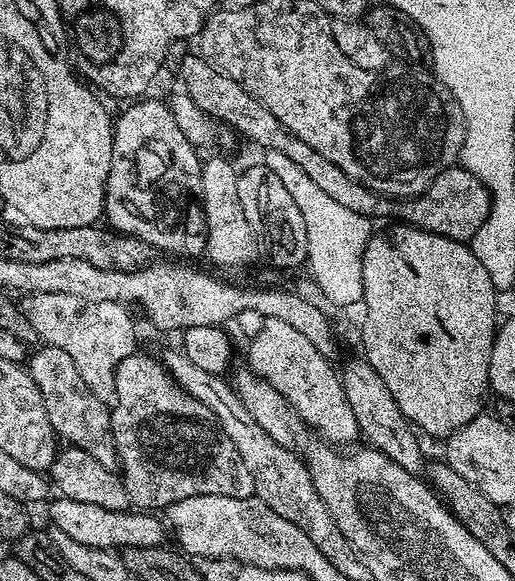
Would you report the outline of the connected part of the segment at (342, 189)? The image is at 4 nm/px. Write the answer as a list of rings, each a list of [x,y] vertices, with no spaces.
[[[201,54],[184,56],[180,63],[180,73],[184,81],[184,91],[196,103],[196,107],[200,107],[200,111],[204,111],[223,126],[231,125],[236,132],[243,133],[250,141],[255,141],[262,151],[280,151],[288,155],[288,159],[292,159],[292,163],[296,163],[296,167],[300,167],[300,171],[304,171],[304,175],[308,175],[308,179],[312,179],[312,183],[316,183],[320,191],[336,199],[339,210],[356,211],[367,219],[386,217],[390,212],[394,212],[399,222],[463,243],[470,242],[476,231],[484,227],[484,219],[488,219],[490,192],[488,187],[484,187],[484,183],[480,183],[480,179],[476,179],[476,175],[472,175],[472,171],[461,167],[445,169],[443,173],[436,175],[434,182],[420,196],[391,200],[372,192],[356,179],[344,175],[344,171],[340,171],[336,163],[312,151],[312,147],[308,147],[304,139],[289,133],[280,123],[280,119],[276,119],[276,115],[272,115],[268,107],[264,107],[264,103],[260,103],[247,89],[240,87],[236,79],[221,73]]]

